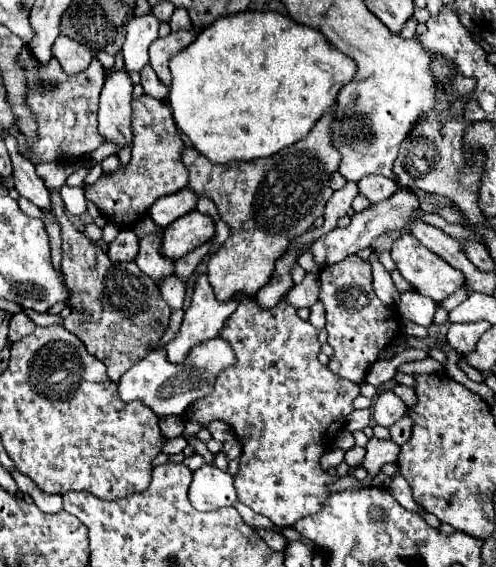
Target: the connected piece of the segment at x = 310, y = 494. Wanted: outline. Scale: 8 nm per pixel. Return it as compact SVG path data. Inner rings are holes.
M254 298L242 300L220 336L232 344L238 362L218 376L210 396L190 406L192 420L202 422L204 426L212 420L224 420L232 426L242 444L242 464L234 484L240 502L270 518L276 526L294 526L300 518L320 512L330 496L328 486L334 482L334 476L320 468L320 456L326 450L326 442L335 440L346 424L348 414L352 412L352 400L360 394L360 388L320 364L318 330L308 320L298 318L294 306L288 306L282 300L270 310L260 310Z

